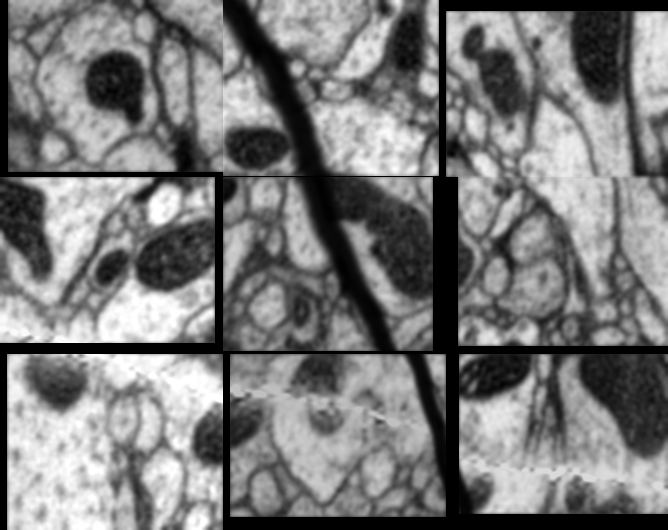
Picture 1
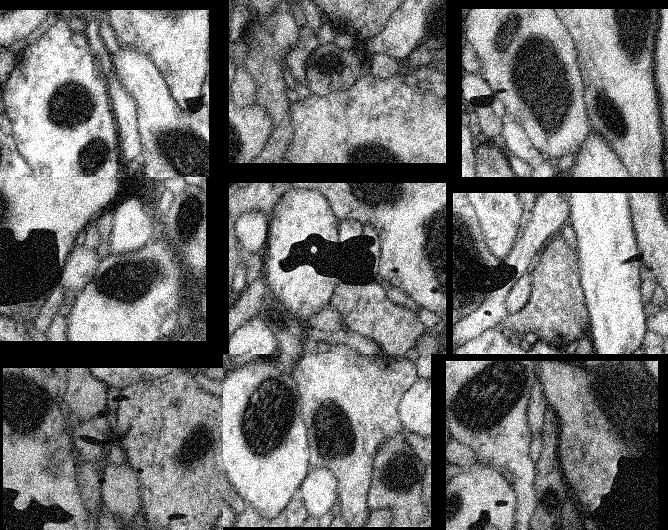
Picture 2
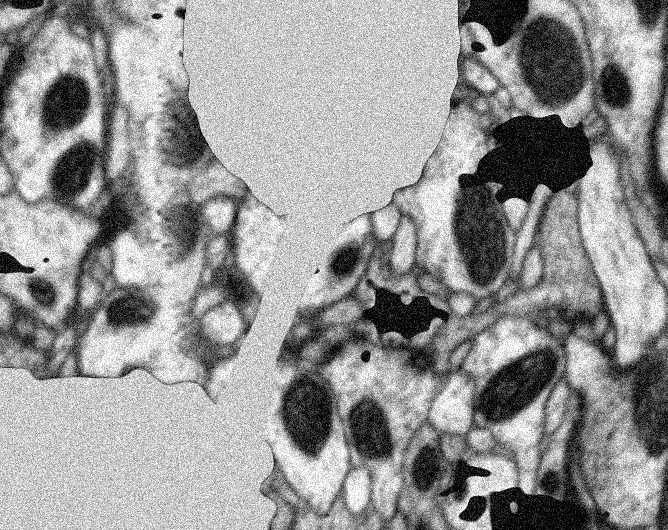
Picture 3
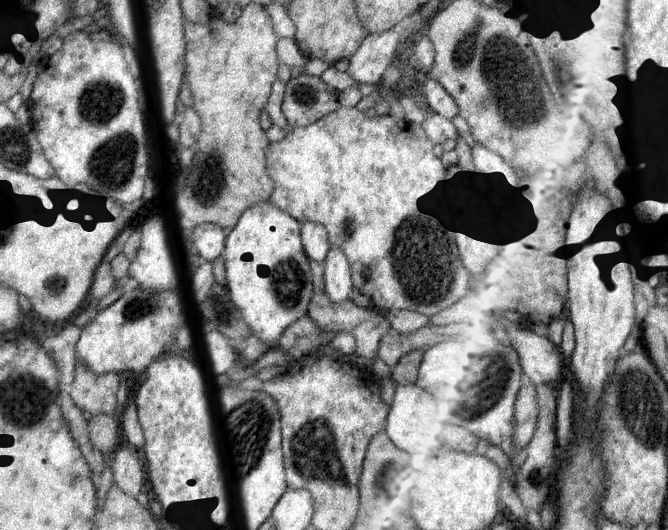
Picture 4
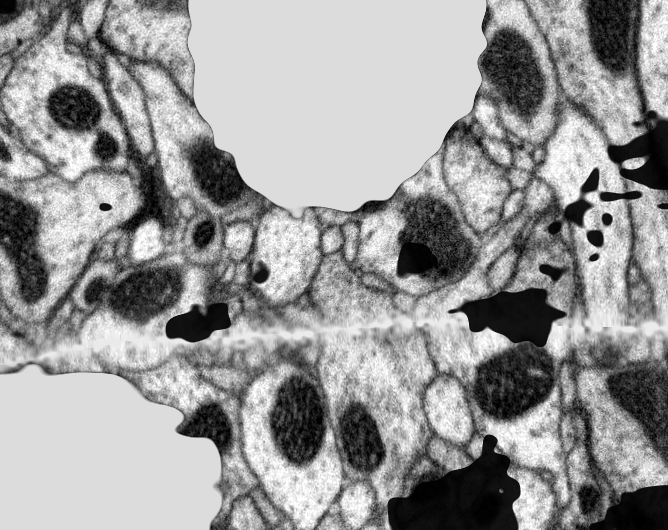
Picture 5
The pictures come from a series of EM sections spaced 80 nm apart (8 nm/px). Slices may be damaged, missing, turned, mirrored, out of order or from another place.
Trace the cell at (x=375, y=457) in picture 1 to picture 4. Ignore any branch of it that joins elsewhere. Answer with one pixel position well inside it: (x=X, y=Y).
(x=293, y=513)

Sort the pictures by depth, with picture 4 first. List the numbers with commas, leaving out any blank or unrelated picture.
4, 3, 2, 5, 1

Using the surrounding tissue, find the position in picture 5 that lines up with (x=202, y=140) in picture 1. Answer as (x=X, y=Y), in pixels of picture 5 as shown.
(x=172, y=173)

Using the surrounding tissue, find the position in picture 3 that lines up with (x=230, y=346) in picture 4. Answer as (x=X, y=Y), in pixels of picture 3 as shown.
(x=236, y=317)

